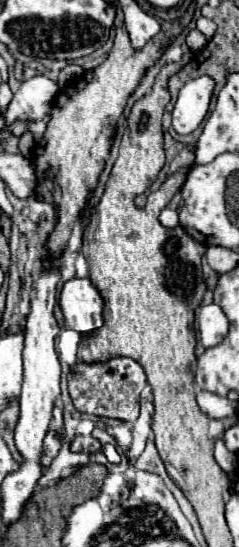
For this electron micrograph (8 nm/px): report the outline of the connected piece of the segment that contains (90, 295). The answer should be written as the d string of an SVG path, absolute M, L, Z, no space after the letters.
M70 279L64 283L60 295L60 309L66 319L66 327L88 335L102 327L104 301L90 279Z

